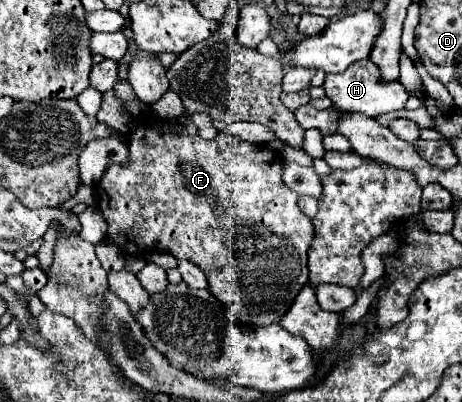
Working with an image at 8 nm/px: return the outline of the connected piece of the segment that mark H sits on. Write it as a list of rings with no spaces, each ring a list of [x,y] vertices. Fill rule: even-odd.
[[[362,59],[362,61],[352,63],[344,73],[326,75],[322,87],[326,91],[326,97],[334,103],[334,107],[338,107],[342,111],[352,111],[352,113],[354,111],[364,113],[368,117],[378,117],[384,113],[400,111],[400,109],[404,109],[404,103],[410,97],[398,81],[396,83],[380,81],[380,73],[376,71],[376,65],[372,65],[370,59]]]

